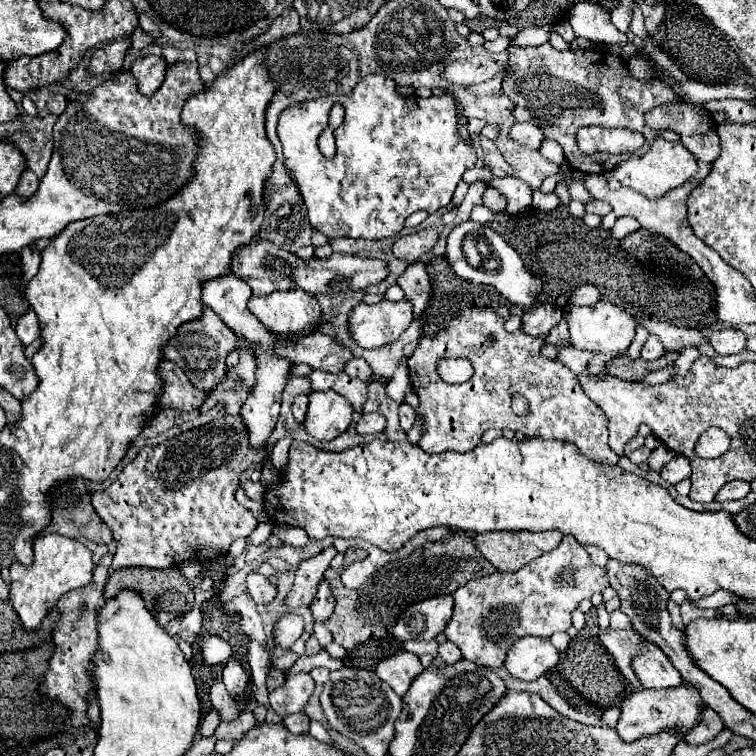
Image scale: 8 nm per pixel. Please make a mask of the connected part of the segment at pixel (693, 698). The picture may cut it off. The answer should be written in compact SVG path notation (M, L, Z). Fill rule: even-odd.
M684 685L676 689L660 689L660 691L634 691L620 707L620 719L616 725L616 733L622 741L636 741L638 737L646 737L660 731L690 731L700 721L698 705L702 699L698 697L698 689L688 689Z

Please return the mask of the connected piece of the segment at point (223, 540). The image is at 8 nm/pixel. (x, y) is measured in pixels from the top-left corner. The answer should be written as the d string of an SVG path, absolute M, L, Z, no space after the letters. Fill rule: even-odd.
M224 415L224 417L220 417L220 419L214 419L212 423L208 423L208 425L204 425L204 427L186 431L186 433L182 433L182 435L178 435L178 437L174 437L174 439L168 439L168 441L156 445L156 447L152 447L152 445L142 447L140 453L138 453L128 465L124 465L124 469L120 471L118 479L116 479L108 489L96 491L96 493L92 495L92 505L94 505L96 513L98 513L98 517L110 527L110 531L112 531L112 535L114 535L114 541L116 541L116 545L118 545L118 547L116 547L116 553L114 553L112 569L124 569L124 567L168 569L168 567L180 565L180 563L186 561L186 559L190 559L190 561L204 561L204 559L218 559L218 557L226 555L226 551L228 551L228 547L232 545L232 541L236 541L238 537L248 537L248 535L254 531L254 527L258 525L256 519L254 519L254 515L250 513L250 509L242 507L242 505L236 501L234 493L236 493L236 489L240 487L240 475L242 475L242 471L246 471L252 463L262 461L264 457L266 457L266 449L260 449L260 453L256 453L256 449L252 449L252 447L248 445L248 433L244 433L244 423L240 421L240 417L232 417L232 415Z

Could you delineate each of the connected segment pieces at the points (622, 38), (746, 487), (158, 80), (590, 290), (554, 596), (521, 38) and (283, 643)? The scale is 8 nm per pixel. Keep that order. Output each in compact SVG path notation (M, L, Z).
M581 1L572 9L570 25L576 37L602 45L625 45L628 38L610 21L609 13L595 2Z
M732 481L728 485L724 485L718 495L716 495L716 501L730 501L730 499L742 499L746 497L746 493L750 491L750 483L748 481Z
M146 55L132 65L132 75L138 81L138 93L150 97L158 91L158 87L164 81L164 71L166 71L166 61L162 57Z
M582 285L582 287L578 287L574 293L572 293L572 297L570 297L570 303L572 305L578 305L578 307L592 307L596 301L600 299L600 293L598 293L598 289L596 287L592 287L592 285Z
M566 533L560 545L542 557L530 561L516 573L492 573L468 581L454 591L454 615L444 633L456 643L464 659L482 667L502 667L504 653L512 641L534 635L550 637L556 631L568 631L570 615L580 601L590 599L608 585L604 567L592 565L584 547L574 535Z
M550 25L524 29L510 41L510 47L538 47L538 45L544 45L548 41L550 31L552 31Z
M284 615L276 621L276 627L274 627L274 643L276 647L282 647L282 649L290 649L290 645L304 633L304 621L298 617L298 615Z

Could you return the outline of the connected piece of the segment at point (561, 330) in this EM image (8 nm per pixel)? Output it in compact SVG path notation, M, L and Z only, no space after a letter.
M568 309L564 311L564 315L562 315L562 320L551 330L550 334L546 336L545 340L547 344L557 346L561 343L564 344L571 343L567 319Z

